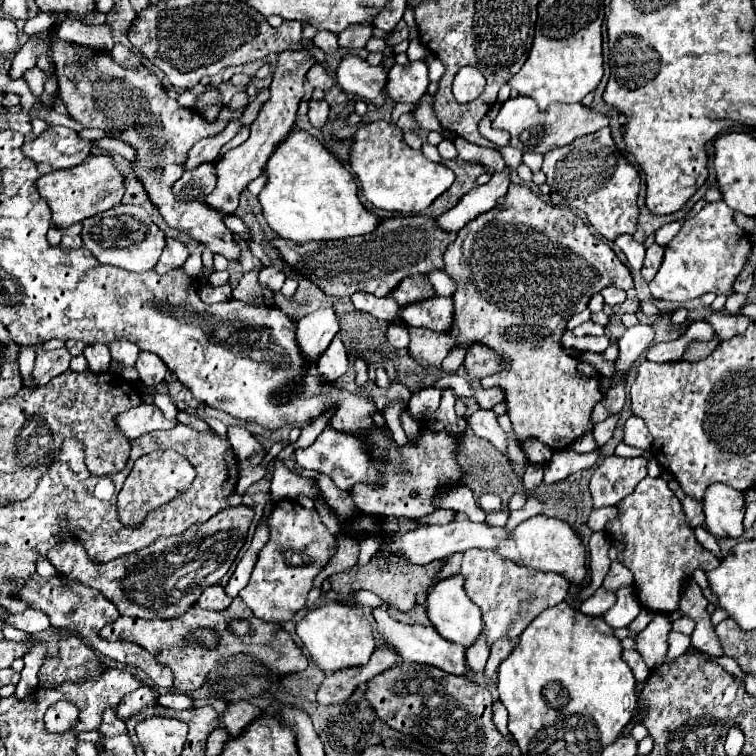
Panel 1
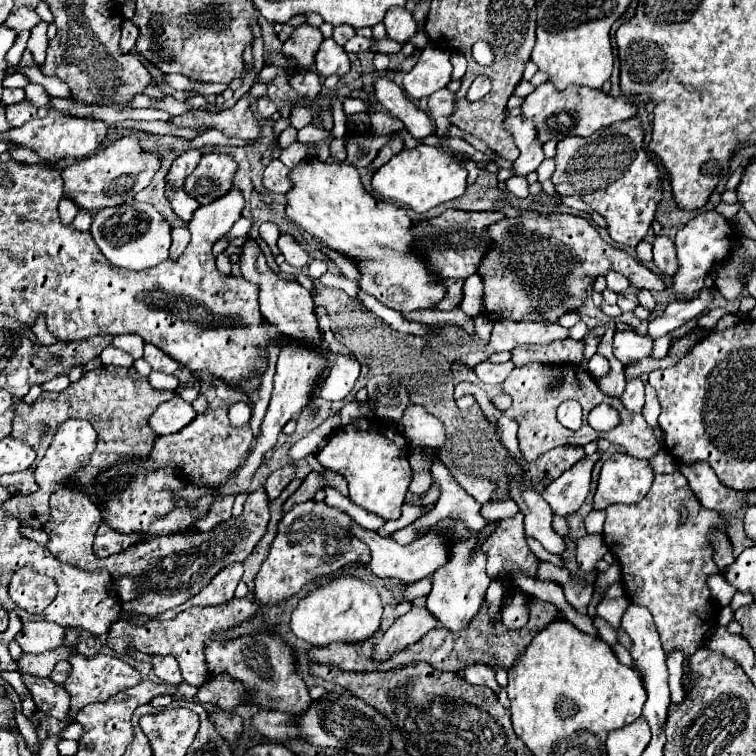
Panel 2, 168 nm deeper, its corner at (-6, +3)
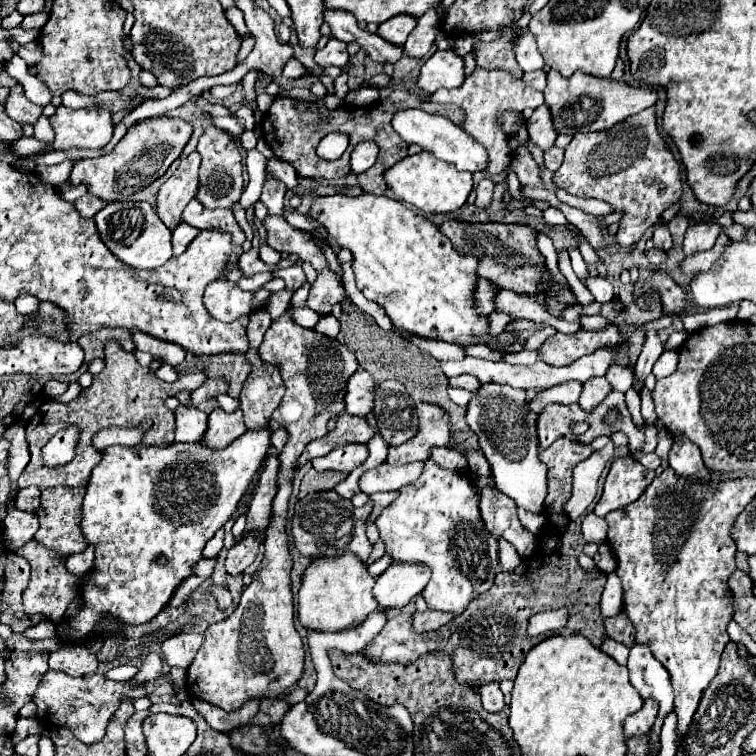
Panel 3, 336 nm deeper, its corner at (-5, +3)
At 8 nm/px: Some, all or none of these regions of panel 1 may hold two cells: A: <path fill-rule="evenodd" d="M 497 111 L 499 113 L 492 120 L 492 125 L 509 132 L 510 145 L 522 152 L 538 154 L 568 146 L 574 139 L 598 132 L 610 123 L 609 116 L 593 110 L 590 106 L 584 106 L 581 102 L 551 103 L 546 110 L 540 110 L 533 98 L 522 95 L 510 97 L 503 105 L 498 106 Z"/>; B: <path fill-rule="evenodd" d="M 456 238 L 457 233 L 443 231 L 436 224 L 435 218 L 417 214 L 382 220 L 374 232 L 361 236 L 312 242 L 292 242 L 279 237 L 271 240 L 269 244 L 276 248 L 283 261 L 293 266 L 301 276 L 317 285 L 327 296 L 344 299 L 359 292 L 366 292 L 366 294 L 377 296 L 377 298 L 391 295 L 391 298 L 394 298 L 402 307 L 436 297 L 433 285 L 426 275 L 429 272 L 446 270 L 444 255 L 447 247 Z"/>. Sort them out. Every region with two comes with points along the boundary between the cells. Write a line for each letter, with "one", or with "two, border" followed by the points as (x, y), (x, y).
A: one
B: two, border (425, 275), (413, 274), (409, 276), (389, 294)

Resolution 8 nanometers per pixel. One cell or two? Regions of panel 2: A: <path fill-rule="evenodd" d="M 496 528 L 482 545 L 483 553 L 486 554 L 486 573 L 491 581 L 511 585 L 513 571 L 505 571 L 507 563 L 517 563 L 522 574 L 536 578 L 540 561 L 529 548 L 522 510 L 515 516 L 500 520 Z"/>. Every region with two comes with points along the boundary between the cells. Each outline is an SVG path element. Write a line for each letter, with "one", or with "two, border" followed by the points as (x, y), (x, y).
A: one

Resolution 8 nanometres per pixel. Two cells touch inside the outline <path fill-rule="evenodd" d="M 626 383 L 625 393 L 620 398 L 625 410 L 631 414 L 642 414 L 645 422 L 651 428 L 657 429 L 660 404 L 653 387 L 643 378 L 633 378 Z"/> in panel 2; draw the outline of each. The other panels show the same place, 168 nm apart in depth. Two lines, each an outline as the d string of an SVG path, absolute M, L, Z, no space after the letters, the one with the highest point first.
M633 378L626 381L627 387L620 399L623 406L625 406L625 410L629 411L631 414L642 414L642 409L645 404L645 382L643 378Z
M646 382L644 384L644 399L645 404L642 409L643 418L651 428L657 429L657 427L659 427L658 418L660 415L660 404L657 400L655 390Z

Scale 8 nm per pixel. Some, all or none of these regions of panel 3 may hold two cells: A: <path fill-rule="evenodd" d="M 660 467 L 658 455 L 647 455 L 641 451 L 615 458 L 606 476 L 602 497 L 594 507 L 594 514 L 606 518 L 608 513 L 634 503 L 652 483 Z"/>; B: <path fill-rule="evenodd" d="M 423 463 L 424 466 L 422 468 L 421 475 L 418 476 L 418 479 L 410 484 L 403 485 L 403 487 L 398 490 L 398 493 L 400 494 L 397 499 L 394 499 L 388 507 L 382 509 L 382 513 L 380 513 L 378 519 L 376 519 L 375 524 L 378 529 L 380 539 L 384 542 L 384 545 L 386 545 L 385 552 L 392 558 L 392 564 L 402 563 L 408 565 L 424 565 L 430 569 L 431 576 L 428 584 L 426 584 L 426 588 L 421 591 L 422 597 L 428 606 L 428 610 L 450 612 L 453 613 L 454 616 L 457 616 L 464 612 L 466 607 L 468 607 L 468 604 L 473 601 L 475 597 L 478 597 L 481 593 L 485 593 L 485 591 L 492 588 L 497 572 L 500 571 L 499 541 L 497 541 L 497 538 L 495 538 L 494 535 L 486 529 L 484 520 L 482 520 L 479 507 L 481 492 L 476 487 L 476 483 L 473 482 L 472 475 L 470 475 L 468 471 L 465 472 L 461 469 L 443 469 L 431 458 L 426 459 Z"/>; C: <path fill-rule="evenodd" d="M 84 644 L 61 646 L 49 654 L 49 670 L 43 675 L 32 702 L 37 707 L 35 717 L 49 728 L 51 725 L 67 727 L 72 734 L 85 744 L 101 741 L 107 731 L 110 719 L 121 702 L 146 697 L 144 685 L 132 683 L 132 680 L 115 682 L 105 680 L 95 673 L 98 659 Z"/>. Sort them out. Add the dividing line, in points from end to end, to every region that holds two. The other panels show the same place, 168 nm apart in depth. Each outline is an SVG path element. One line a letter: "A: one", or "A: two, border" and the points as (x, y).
A: two, border (630, 455), (647, 468), (655, 471)
B: one
C: two, border (49, 670), (62, 670), (71, 676), (77, 677), (94, 673)

